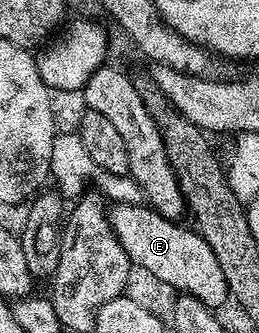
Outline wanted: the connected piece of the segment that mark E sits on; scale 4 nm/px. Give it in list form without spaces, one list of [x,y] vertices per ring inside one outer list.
[[[116,203],[107,210],[108,221],[112,224],[114,235],[118,235],[118,243],[126,251],[129,262],[140,269],[145,269],[156,281],[169,285],[180,295],[187,295],[198,299],[202,304],[213,311],[219,310],[219,305],[229,304],[230,294],[226,287],[226,275],[222,275],[222,266],[218,264],[214,251],[210,251],[210,243],[202,239],[195,228],[184,226],[184,223],[168,221],[155,209],[142,203]]]

